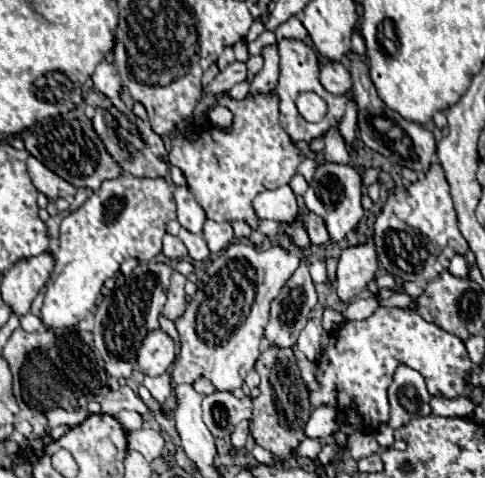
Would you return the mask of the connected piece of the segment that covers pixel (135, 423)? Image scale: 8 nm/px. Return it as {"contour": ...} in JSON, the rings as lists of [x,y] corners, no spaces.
{"contour":[[[120,411],[116,415],[116,419],[124,425],[126,431],[136,431],[142,427],[142,415],[136,413],[136,411]]]}

